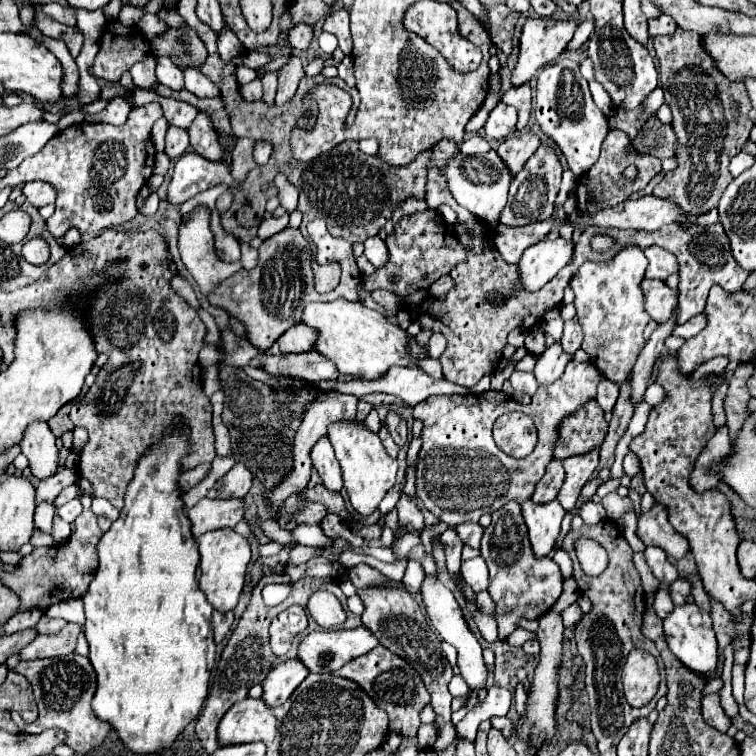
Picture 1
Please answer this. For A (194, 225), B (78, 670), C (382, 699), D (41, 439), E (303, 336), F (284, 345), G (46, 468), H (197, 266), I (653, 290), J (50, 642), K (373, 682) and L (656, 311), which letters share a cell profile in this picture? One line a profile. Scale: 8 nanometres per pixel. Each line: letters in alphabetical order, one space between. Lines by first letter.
A H
B
C K
D G
E F
I L
J

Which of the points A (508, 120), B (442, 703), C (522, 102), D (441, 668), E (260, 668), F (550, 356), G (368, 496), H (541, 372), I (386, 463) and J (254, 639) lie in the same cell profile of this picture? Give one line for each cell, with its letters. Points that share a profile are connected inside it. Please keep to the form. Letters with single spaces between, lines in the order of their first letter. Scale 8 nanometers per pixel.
A
B D
C
E J
F H
G I

